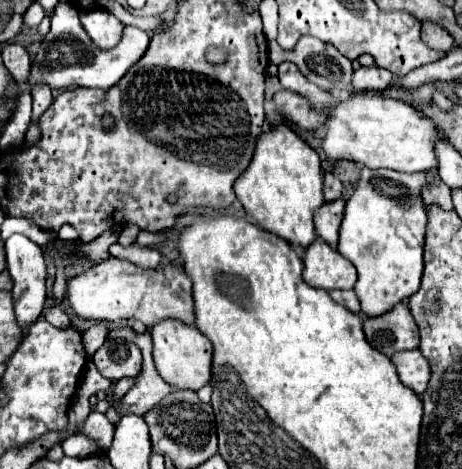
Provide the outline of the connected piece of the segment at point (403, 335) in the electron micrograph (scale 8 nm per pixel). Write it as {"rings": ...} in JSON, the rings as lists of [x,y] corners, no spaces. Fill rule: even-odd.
{"rings":[[[398,302],[390,312],[376,318],[364,318],[364,334],[372,348],[392,356],[400,350],[418,348],[418,326],[406,304]]]}

